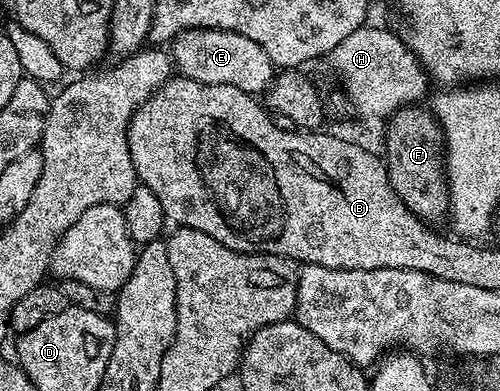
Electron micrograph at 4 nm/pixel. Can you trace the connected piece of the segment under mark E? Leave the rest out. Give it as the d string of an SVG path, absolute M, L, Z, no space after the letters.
M192 27L172 38L170 54L175 70L183 78L202 81L204 85L234 85L234 89L242 89L253 97L272 86L274 68L266 49L242 33Z

